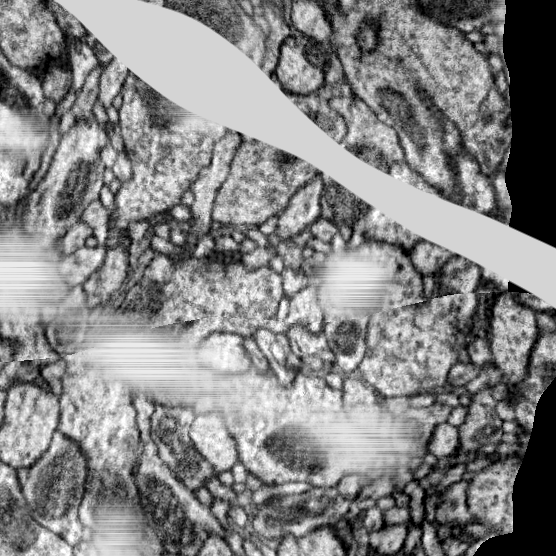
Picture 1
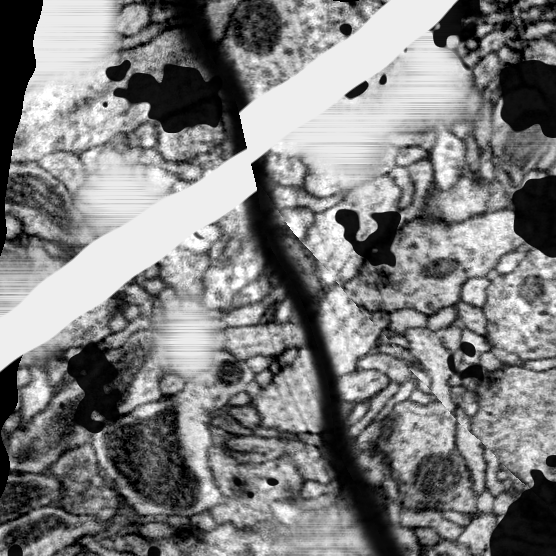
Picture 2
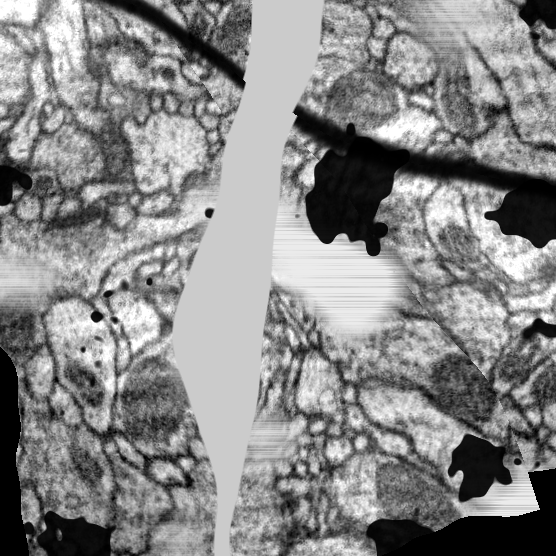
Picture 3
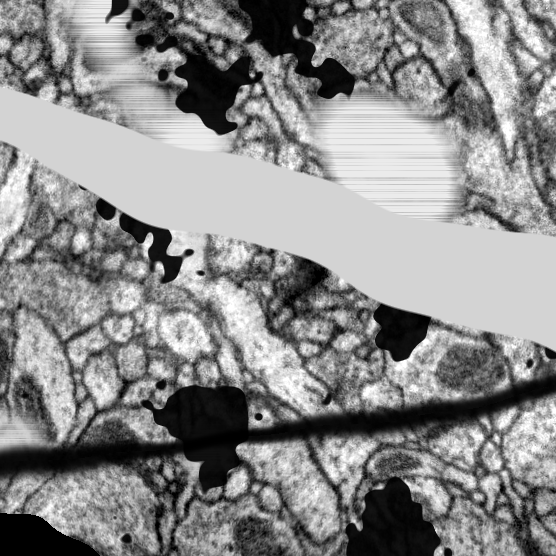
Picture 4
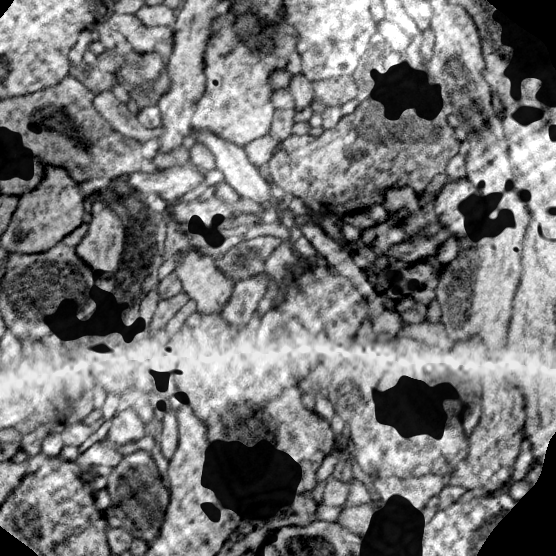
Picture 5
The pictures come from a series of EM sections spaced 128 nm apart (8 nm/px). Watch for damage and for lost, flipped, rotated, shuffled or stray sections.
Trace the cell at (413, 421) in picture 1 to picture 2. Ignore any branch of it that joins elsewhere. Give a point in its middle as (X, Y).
(449, 156)

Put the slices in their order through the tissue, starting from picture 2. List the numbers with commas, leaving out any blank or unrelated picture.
2, 4, 3, 5, 1

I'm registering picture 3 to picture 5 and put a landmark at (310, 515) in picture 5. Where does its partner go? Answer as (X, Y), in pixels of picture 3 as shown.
(537, 351)

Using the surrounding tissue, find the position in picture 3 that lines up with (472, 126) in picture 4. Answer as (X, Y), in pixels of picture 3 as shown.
(466, 82)

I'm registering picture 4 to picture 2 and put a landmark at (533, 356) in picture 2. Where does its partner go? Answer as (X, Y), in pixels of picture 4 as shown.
(177, 531)

